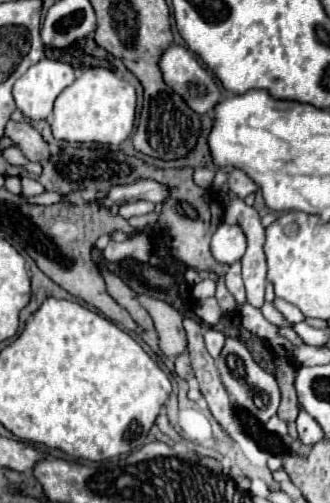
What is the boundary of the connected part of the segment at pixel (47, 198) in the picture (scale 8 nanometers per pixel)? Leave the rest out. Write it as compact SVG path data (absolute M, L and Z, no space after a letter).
M44 192L44 194L40 194L39 196L25 196L24 194L20 196L25 198L30 204L44 204L44 206L54 204L54 202L60 200L60 196L56 192Z

